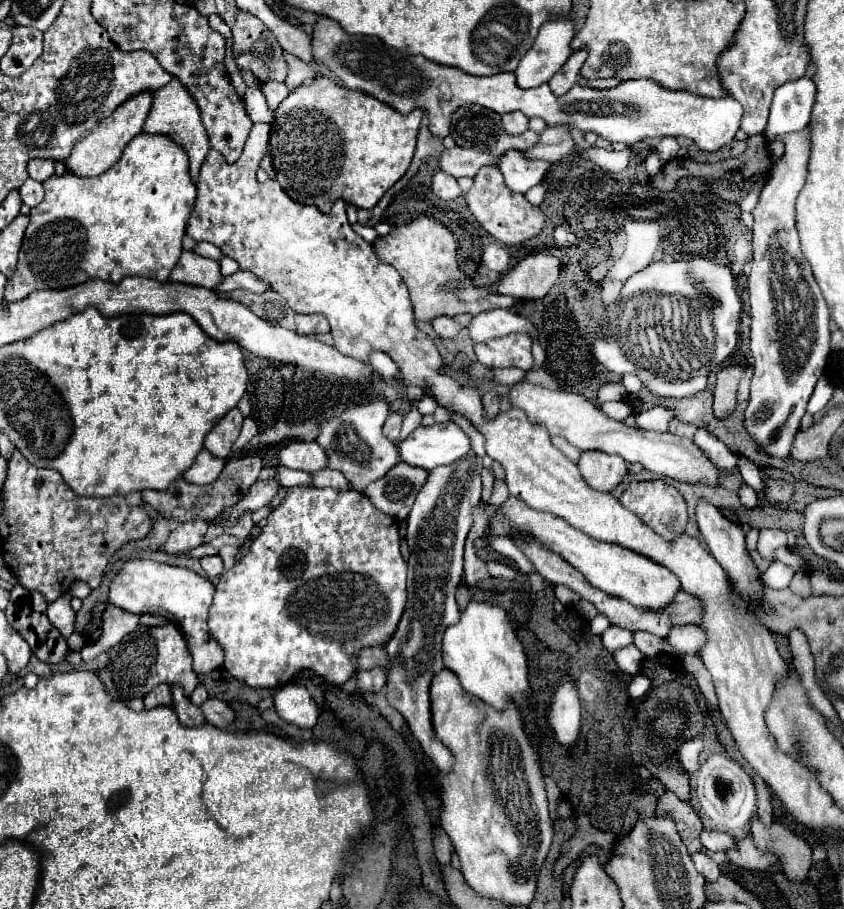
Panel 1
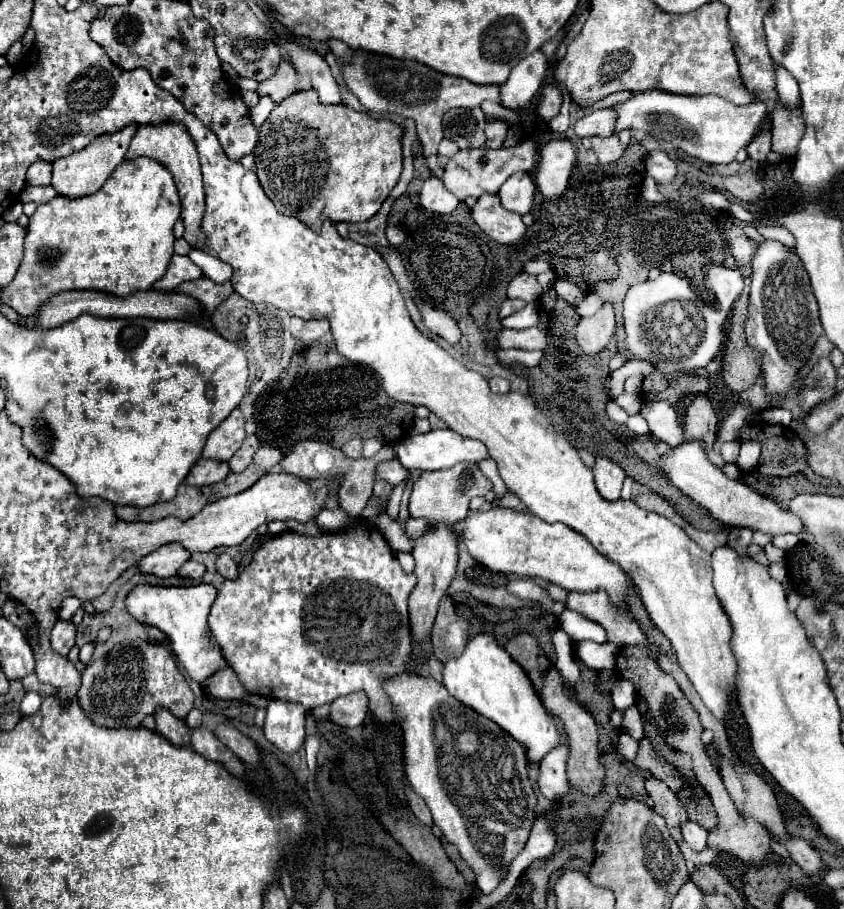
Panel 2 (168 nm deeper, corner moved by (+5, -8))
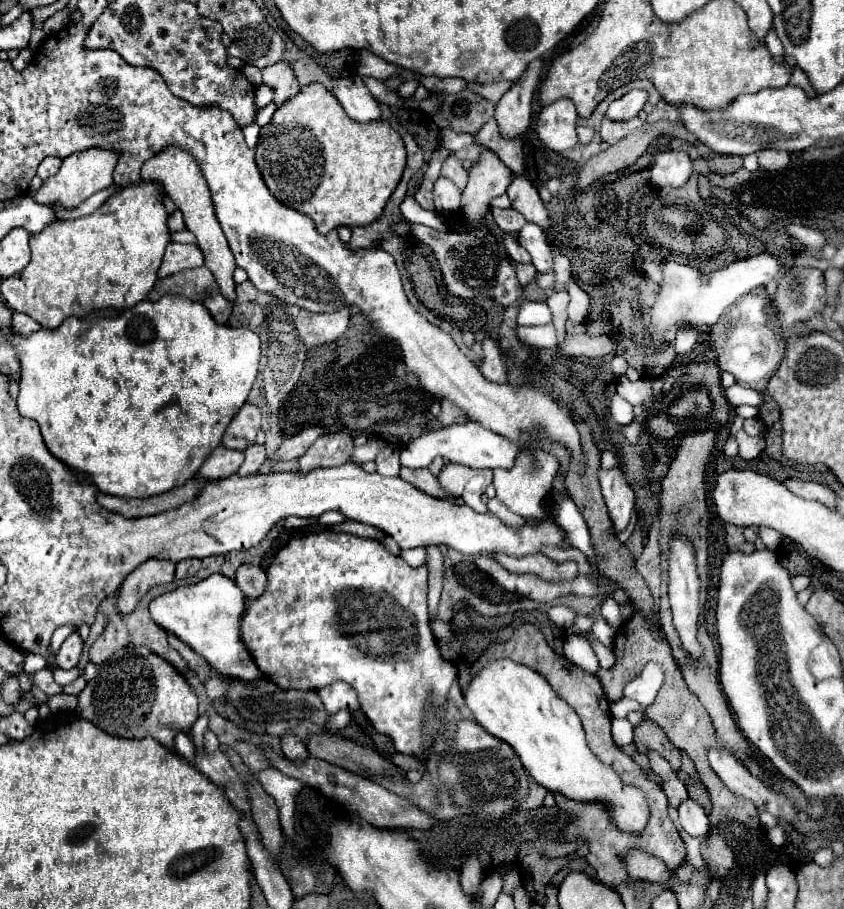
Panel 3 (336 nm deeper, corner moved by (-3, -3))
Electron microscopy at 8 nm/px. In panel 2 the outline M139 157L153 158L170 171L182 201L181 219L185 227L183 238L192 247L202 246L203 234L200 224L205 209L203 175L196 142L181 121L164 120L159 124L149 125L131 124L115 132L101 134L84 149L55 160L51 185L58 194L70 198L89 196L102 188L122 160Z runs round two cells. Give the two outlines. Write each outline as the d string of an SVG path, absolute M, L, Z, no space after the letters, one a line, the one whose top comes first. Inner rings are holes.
M164 120L159 124L137 125L136 135L128 147L125 159L139 157L153 158L170 171L182 201L181 219L185 227L183 238L192 247L202 246L203 234L200 231L200 224L205 209L205 190L197 145L188 129L181 121L171 120Z
M131 124L115 132L101 134L88 143L84 149L70 154L68 157L58 158L53 163L51 185L60 195L79 198L94 194L102 188L109 176L114 173L118 164L125 159L128 147L136 135L137 125Z

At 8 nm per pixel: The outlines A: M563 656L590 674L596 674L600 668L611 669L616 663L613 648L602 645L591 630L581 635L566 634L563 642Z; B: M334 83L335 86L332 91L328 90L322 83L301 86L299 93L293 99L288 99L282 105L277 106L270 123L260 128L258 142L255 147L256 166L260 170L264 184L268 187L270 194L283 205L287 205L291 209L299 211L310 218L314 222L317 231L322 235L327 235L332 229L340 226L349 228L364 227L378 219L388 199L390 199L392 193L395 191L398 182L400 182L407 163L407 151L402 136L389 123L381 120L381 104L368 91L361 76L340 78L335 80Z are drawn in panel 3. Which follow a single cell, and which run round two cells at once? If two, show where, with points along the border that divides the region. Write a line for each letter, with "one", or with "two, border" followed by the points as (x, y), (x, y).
A: two, border (581, 635), (591, 645), (600, 667)
B: two, border (331, 91), (341, 104), (343, 110), (354, 120), (363, 123), (380, 120)

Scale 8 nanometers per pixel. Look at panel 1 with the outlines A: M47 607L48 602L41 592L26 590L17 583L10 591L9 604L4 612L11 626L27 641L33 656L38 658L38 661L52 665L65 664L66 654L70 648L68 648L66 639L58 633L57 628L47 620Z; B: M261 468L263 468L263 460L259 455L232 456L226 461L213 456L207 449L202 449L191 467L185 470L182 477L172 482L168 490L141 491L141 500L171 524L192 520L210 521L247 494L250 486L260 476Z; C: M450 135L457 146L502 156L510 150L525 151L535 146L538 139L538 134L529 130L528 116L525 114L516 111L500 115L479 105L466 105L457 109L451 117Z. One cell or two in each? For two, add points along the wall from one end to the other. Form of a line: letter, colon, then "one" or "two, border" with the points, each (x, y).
A: one
B: two, border (226, 461), (219, 475), (210, 483), (192, 483), (181, 477)
C: two, border (501, 115), (501, 128), (506, 133), (516, 135), (528, 129)

